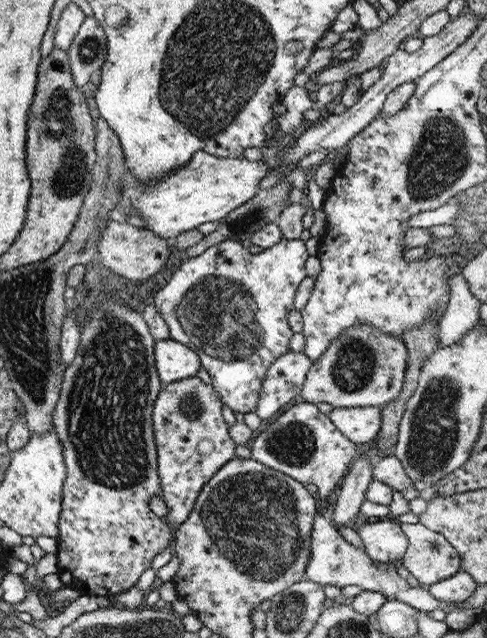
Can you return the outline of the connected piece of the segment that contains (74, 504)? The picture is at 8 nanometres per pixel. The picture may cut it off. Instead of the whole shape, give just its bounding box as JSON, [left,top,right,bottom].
[53,289,173,596]

